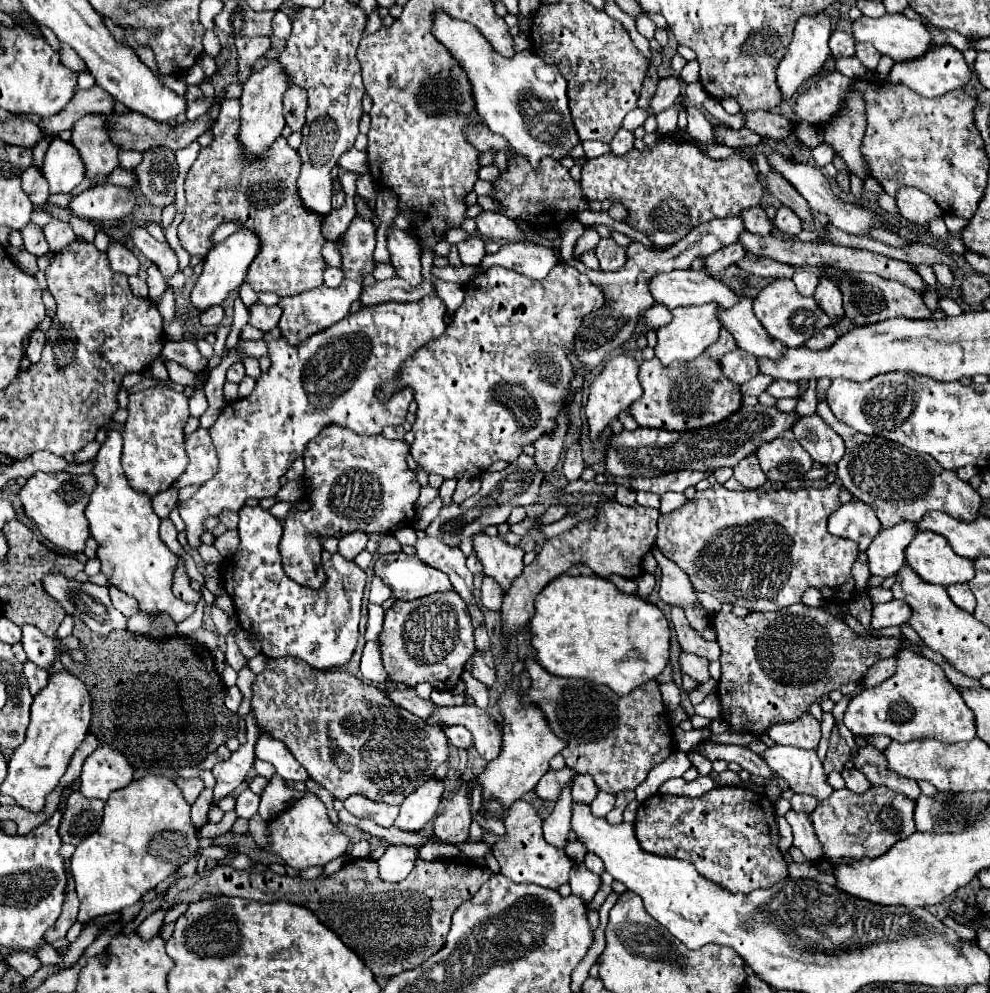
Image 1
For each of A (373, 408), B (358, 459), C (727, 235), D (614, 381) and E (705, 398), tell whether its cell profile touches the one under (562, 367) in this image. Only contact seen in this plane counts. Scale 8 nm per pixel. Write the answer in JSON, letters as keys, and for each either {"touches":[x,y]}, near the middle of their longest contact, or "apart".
{"A":{"touches":[399,369]},"B":{"touches":[416,478]},"C":{"touches":[590,312]},"D":"apart","E":"apart"}

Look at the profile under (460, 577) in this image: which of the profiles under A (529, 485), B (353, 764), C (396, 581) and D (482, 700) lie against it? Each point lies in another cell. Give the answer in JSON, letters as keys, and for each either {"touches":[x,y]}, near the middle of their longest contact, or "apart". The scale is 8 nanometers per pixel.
{"A":{"touches":[441,541]},"B":"apart","C":{"touches":[436,569]},"D":"apart"}

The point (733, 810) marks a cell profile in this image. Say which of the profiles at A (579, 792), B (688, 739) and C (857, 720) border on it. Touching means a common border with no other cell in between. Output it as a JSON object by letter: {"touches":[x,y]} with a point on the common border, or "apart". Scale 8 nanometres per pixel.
{"A":"apart","B":"apart","C":"apart"}

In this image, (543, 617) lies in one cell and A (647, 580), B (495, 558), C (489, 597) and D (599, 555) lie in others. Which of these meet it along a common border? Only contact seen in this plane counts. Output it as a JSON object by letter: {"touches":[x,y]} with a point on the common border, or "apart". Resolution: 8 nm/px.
{"A":{"touches":[641,597]},"B":"apart","C":"apart","D":{"touches":[539,592]}}

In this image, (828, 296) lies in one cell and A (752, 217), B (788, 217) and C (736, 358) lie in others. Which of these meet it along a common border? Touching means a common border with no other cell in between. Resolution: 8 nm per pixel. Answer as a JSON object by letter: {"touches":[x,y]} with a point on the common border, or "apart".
{"A":"apart","B":"apart","C":"apart"}

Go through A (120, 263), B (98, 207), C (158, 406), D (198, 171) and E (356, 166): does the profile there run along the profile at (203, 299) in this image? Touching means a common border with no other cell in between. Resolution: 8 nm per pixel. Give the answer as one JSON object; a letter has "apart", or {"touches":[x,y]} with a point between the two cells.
{"A":"apart","B":"apart","C":"apart","D":{"touches":[260,248]},"E":"apart"}

